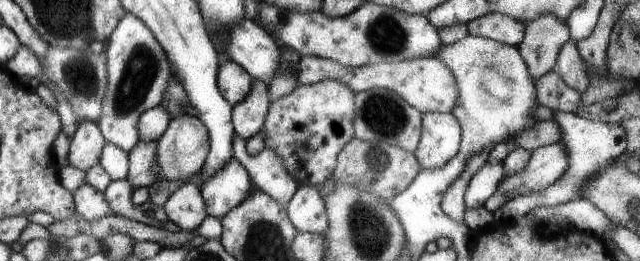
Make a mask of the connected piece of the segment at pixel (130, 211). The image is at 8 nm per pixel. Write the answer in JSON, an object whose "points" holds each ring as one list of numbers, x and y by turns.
{"points":[[120,178,119,180,112,180,104,188,103,198,114,215,124,216,127,220,136,220,145,226,161,229,162,223,149,218,141,206,135,206,130,202,132,192,132,184,126,178]]}

